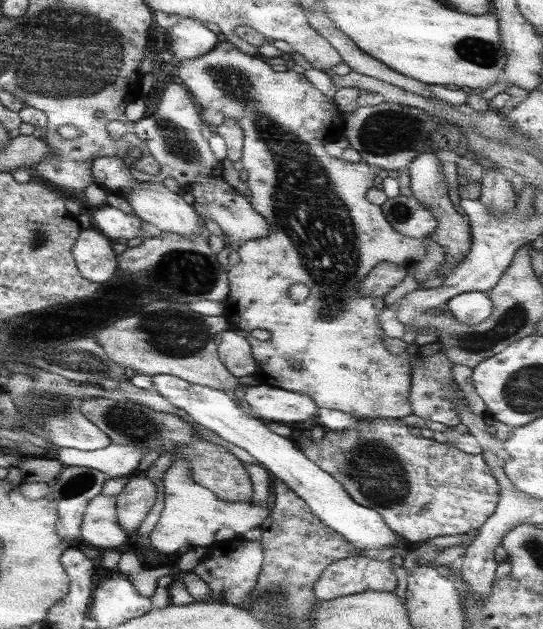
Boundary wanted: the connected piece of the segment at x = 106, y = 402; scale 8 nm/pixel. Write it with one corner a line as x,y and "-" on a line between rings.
108,396
77,402
76,408
110,438
111,444
140,446
144,454
156,450
161,451
161,455
173,454
175,458
172,458
172,462
176,460
189,462
189,472
194,481
210,489
220,500
252,502
253,485
243,459
232,455
224,447
196,435
192,425
188,425
188,422
179,416
157,412
124,398
110,400

